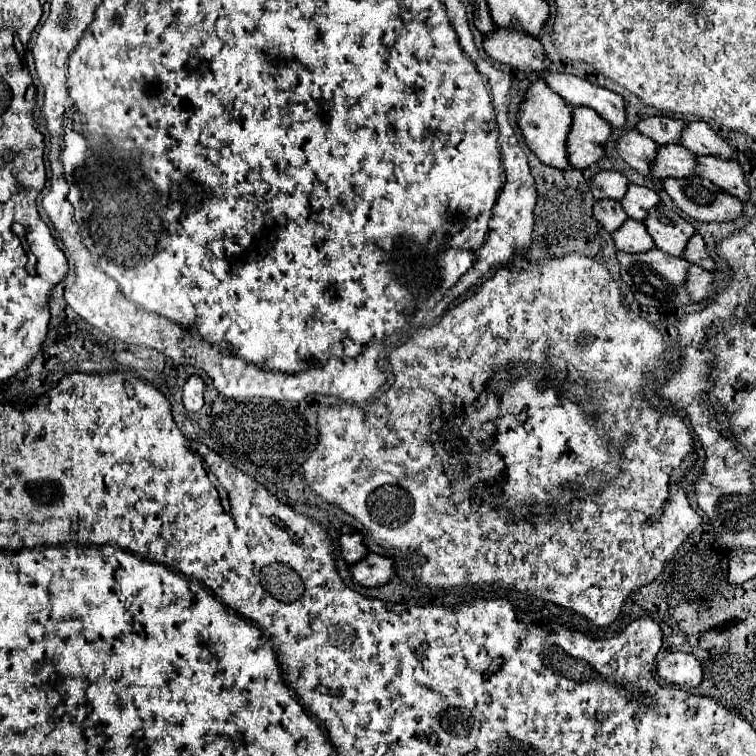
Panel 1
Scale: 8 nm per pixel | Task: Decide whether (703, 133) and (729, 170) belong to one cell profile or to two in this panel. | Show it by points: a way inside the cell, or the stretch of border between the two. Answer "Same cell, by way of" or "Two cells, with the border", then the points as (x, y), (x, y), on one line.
Two cells, with the border (697, 157), (713, 155), (714, 157), (719, 157), (720, 159), (727, 159), (732, 161), (736, 160)

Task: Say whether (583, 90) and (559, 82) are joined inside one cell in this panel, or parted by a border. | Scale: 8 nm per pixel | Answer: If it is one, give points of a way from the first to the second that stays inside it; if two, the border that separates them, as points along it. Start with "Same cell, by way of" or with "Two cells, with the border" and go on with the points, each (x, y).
Same cell, by way of (571, 91)

